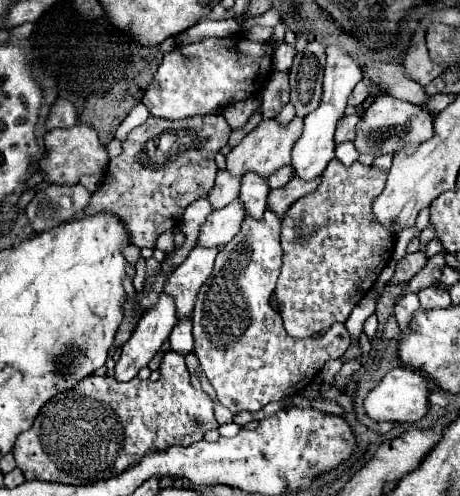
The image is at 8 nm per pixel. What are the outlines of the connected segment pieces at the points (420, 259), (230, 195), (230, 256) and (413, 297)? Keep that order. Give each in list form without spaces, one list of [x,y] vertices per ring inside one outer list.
[[[425,252],[407,254],[405,258],[399,260],[397,270],[395,270],[395,276],[391,278],[391,282],[407,282],[407,280],[413,278],[425,264],[427,264],[427,254],[425,254]]]
[[[219,170],[215,186],[211,188],[207,200],[213,204],[215,210],[219,210],[225,204],[229,204],[231,200],[239,198],[239,188],[241,188],[241,178],[239,176],[231,176],[227,170]]]
[[[267,208],[263,220],[255,220],[247,216],[241,224],[241,232],[219,250],[215,268],[201,286],[193,310],[193,338],[195,338],[195,356],[201,362],[201,368],[215,388],[217,400],[229,408],[233,414],[237,412],[257,412],[269,402],[283,400],[295,396],[303,390],[315,374],[325,366],[331,358],[341,358],[351,346],[351,336],[345,324],[333,324],[325,334],[313,338],[291,338],[281,322],[281,316],[271,306],[271,294],[277,284],[279,268],[281,268],[281,218]]]
[[[407,292],[407,294],[403,294],[403,296],[397,298],[393,314],[395,314],[395,318],[397,318],[401,330],[407,328],[407,324],[409,324],[409,320],[411,320],[413,312],[415,312],[419,306],[421,306],[421,304],[419,304],[419,296],[417,296],[415,292]]]

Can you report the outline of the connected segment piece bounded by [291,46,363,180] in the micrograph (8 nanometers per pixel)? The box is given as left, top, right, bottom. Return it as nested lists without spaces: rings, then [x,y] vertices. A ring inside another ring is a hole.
[[[339,46],[327,48],[327,66],[325,66],[321,102],[319,102],[317,110],[313,110],[311,114],[305,116],[303,136],[297,140],[297,144],[293,146],[293,152],[291,152],[291,166],[295,168],[295,174],[299,178],[303,178],[303,180],[317,178],[325,170],[327,162],[335,156],[335,140],[333,140],[335,128],[337,128],[337,122],[345,116],[347,98],[351,96],[351,92],[359,80],[363,80],[363,72],[361,72],[359,64],[355,64],[353,56]]]

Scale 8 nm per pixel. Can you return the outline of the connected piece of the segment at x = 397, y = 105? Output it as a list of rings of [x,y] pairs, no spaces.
[[[381,94],[361,116],[357,126],[355,146],[361,154],[375,152],[377,156],[381,156],[387,152],[395,154],[405,144],[417,144],[417,142],[429,140],[431,136],[433,136],[433,118],[429,116],[427,110],[421,110],[419,106],[413,106],[411,102],[405,102],[405,100],[397,100],[389,94]]]

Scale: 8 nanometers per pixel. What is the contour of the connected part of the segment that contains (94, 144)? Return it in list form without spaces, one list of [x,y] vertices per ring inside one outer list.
[[[77,124],[73,128],[63,130],[51,130],[45,134],[45,148],[47,156],[41,160],[41,170],[45,174],[45,180],[53,184],[77,184],[83,174],[99,174],[103,176],[107,170],[107,148],[101,144],[97,130],[89,124]]]

